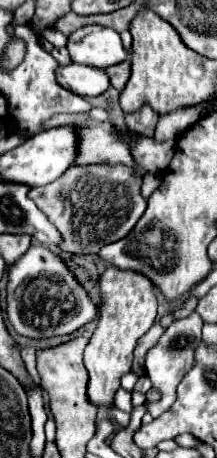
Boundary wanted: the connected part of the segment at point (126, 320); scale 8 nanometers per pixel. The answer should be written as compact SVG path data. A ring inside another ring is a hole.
M106 269L100 277L100 289L102 289L102 305L100 305L100 321L98 329L90 337L86 349L84 349L84 365L90 373L88 381L88 401L96 407L108 407L110 419L118 423L120 427L126 427L130 421L130 415L114 407L114 393L120 389L120 377L126 375L132 367L132 351L136 347L136 341L152 327L156 319L156 289L150 279L146 279L140 273L134 271L122 271L122 269Z

